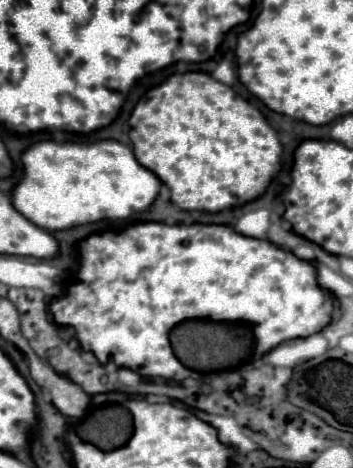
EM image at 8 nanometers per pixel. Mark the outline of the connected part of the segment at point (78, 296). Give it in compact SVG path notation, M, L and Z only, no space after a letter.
M139 222L139 224L131 224L121 232L113 232L113 230L105 230L101 234L91 234L85 240L81 240L77 244L77 252L79 252L79 268L75 270L75 282L73 284L65 284L65 294L51 298L49 300L49 312L53 314L53 320L57 322L57 326L73 326L75 328L75 338L81 346L81 350L85 352L93 352L95 358L101 364L115 362L115 366L125 366L131 370L141 370L141 376L145 378L175 378L176 381L183 381L186 378L199 380L202 375L198 372L185 370L185 366L181 366L181 362L177 362L171 346L169 346L169 330L181 322L188 319L206 319L225 320L225 322L249 322L253 326L253 360L259 359L263 354L267 354L271 348L291 340L291 338L299 338L299 336L311 336L315 332L319 332L323 326L327 326L329 316L331 316L331 298L319 288L317 278L315 278L315 268L305 262L299 260L297 256L293 256L291 252L281 250L279 246L271 244L269 240L259 240L259 238L249 238L249 236L241 236L237 234L231 226L219 226L219 224L191 224L191 226L183 226L183 224L163 224L163 222Z

